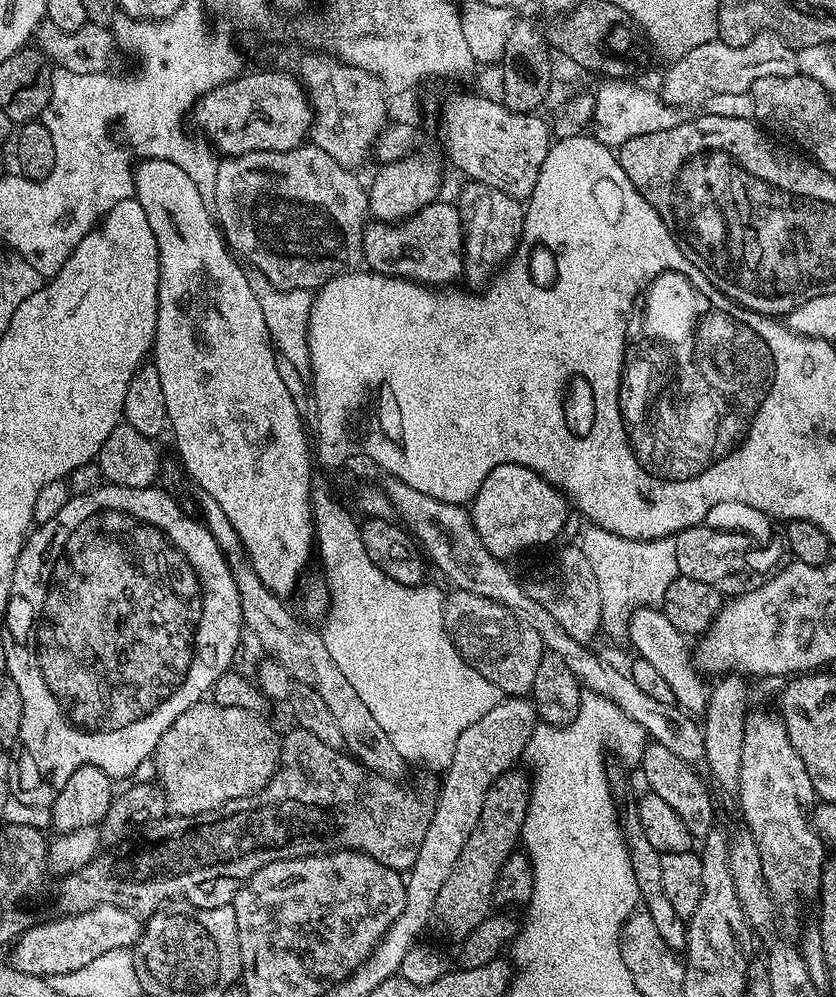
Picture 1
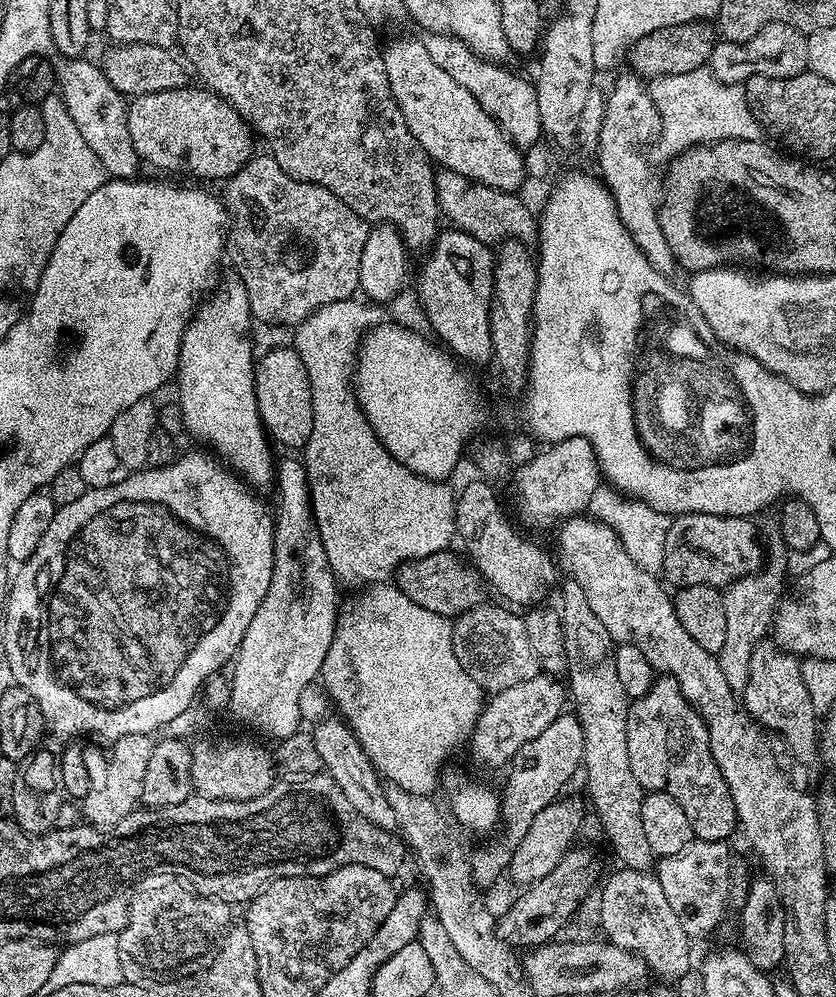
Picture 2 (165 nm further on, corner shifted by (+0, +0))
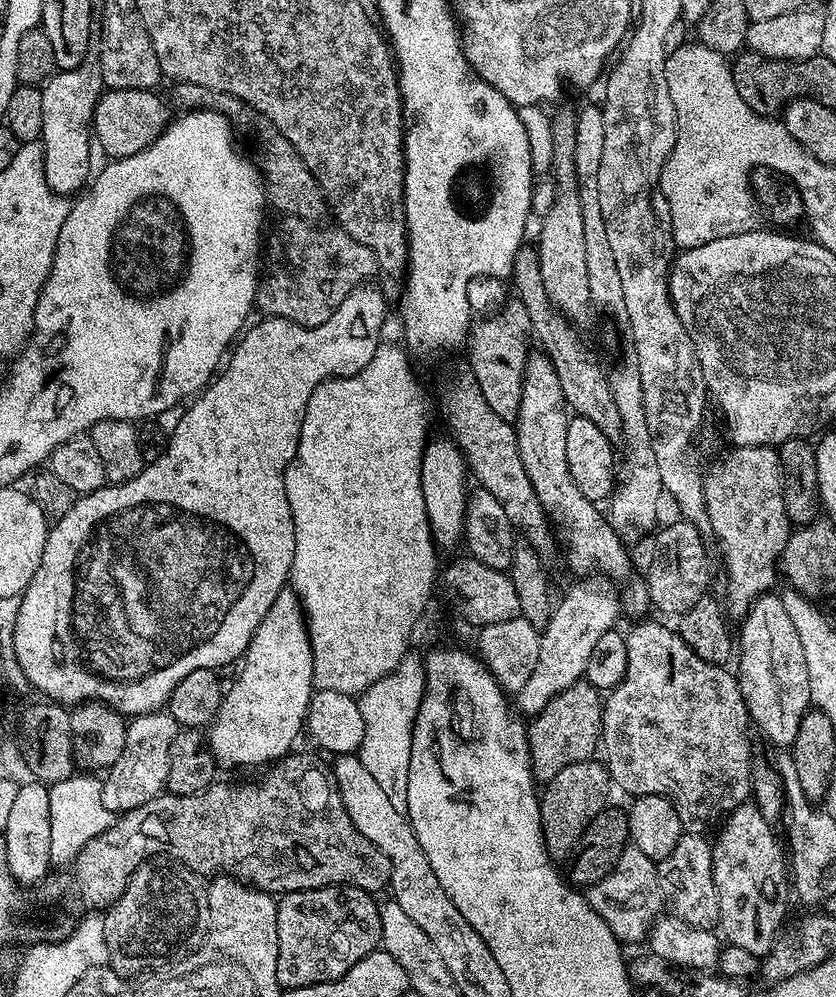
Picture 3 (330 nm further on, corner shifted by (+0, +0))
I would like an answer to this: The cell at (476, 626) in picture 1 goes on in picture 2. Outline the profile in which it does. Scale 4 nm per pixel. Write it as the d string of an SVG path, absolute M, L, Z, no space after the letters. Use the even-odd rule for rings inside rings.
M485 602L478 608L471 608L455 617L452 626L452 645L454 654L483 688L485 693L495 694L518 686L518 682L530 682L530 678L541 675L540 663L534 658L534 649L530 647L530 638L526 638L526 626L523 615L515 616L507 607L495 608L491 602Z

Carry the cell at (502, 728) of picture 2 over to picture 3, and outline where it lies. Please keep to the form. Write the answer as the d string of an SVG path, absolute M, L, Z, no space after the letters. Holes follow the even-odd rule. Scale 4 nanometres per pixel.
M584 578L576 584L552 609L548 625L540 632L538 663L534 665L534 674L520 692L515 693L514 704L525 717L531 718L541 712L562 690L574 686L584 679L586 658L594 650L594 642L602 639L602 634L617 627L616 619L622 616L622 600L619 595L604 592L600 578Z

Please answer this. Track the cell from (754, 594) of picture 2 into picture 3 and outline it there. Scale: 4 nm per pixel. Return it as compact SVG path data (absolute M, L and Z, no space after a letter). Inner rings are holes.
M746 446L745 448L729 447L729 452L725 456L720 456L712 465L707 465L706 471L703 473L704 490L706 502L706 510L708 511L708 524L712 532L716 535L716 540L720 543L720 552L724 555L724 572L728 575L728 604L726 600L726 608L729 613L731 611L737 618L743 618L748 615L748 607L758 599L759 596L769 595L773 591L772 588L776 584L776 576L778 577L778 565L780 555L784 552L784 547L790 535L790 521L786 514L786 506L782 498L782 462L780 461L780 453L772 446Z

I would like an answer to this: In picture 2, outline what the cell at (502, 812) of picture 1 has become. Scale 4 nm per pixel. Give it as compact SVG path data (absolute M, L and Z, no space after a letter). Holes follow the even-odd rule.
M562 714L538 734L518 754L514 754L507 765L508 781L504 784L504 792L499 793L500 798L500 824L504 833L493 844L480 848L476 853L471 853L472 881L481 889L487 890L501 875L507 873L508 863L512 852L518 846L518 842L530 830L534 818L546 810L553 800L561 799L564 787L572 780L575 772L581 771L584 763L584 739L582 738L582 726L575 714Z

